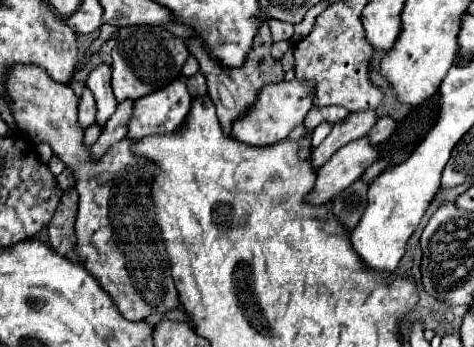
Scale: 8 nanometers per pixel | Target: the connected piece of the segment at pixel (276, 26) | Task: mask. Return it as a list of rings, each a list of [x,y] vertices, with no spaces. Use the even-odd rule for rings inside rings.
[[[271,19],[269,27],[271,27],[271,35],[273,35],[275,41],[283,41],[283,39],[291,39],[293,37],[293,25],[289,25],[289,23]]]

